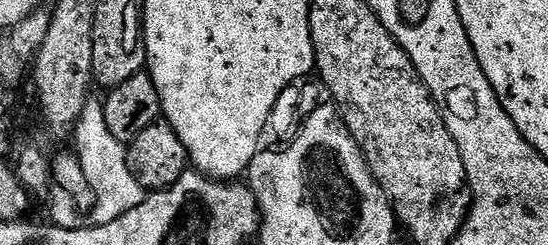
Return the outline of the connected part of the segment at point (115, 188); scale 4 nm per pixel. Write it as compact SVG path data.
M89 100L85 103L77 128L71 135L71 142L77 145L75 153L83 164L87 181L91 183L91 192L95 192L97 202L91 211L92 225L111 224L111 220L119 220L119 216L127 216L131 208L139 208L139 204L143 204L147 192L129 171L126 143L115 140L115 136L111 136L107 128L105 107L100 101Z

